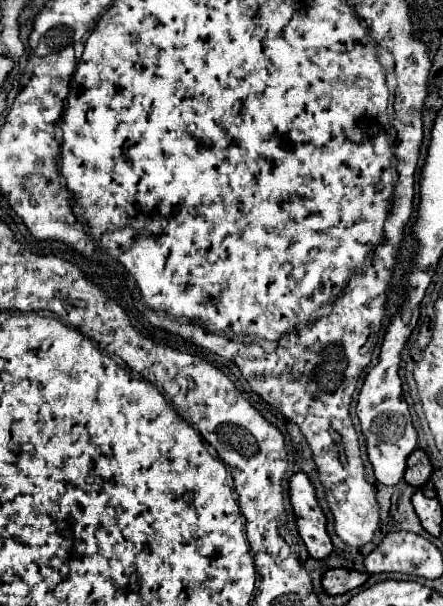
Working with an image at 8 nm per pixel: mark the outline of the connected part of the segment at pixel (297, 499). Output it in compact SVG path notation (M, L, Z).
M295 473L289 481L291 503L297 515L297 529L307 545L311 557L325 559L333 551L333 543L327 535L327 519L317 501L315 487L305 473Z

